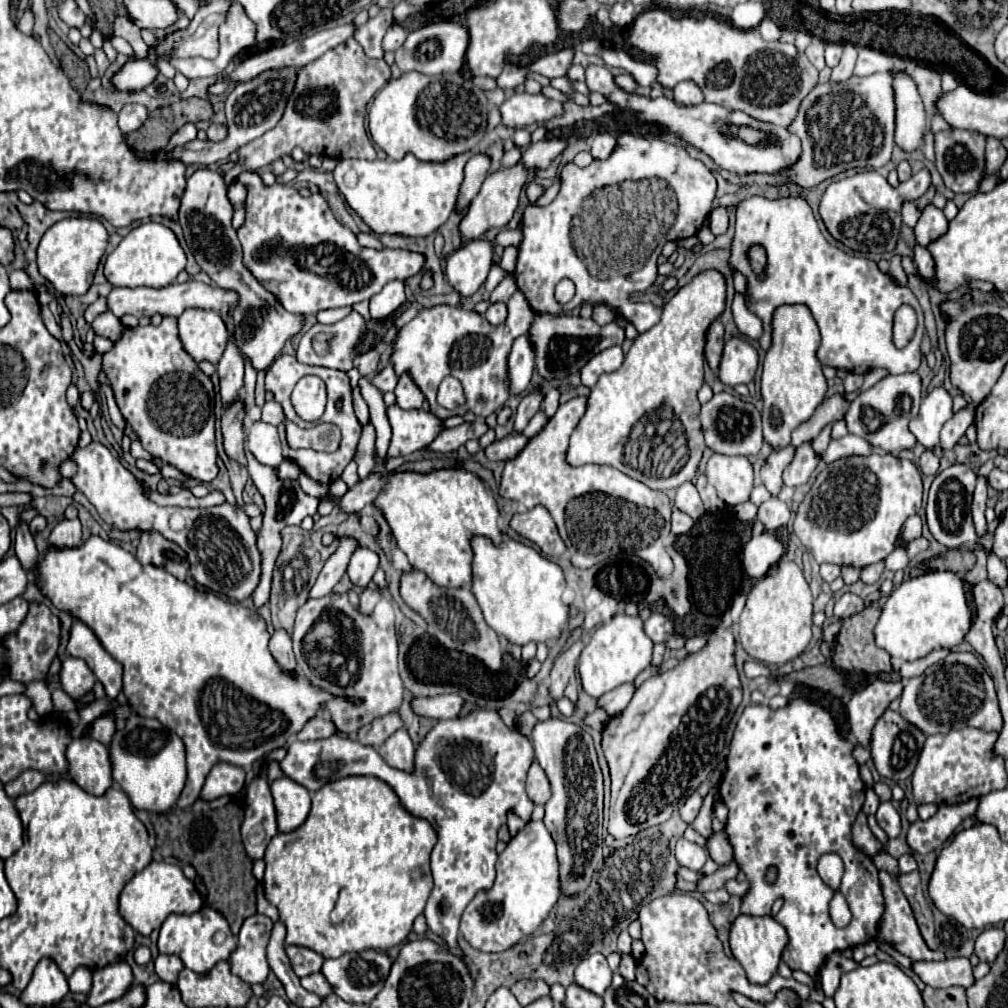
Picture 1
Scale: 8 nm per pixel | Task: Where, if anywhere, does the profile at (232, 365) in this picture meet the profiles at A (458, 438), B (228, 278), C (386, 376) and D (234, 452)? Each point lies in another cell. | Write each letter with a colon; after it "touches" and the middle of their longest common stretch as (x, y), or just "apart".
A: apart
B: touches (237, 347)
C: apart
D: touches (234, 401)

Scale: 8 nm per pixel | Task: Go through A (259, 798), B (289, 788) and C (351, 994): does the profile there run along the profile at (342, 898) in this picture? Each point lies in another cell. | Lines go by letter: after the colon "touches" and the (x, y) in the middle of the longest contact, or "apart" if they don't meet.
A: touches (268, 844)
B: touches (304, 820)
C: touches (366, 949)

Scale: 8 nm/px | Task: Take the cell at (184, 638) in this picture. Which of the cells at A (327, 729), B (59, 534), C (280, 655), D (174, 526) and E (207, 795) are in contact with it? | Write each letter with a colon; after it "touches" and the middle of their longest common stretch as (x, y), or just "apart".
A: touches (306, 723)
B: touches (66, 548)
C: touches (276, 660)
D: touches (215, 593)
E: touches (212, 768)

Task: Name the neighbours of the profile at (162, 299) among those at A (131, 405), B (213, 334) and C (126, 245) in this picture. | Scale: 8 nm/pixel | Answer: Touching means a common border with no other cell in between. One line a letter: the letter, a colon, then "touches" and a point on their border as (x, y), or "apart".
A: touches (171, 316)
B: touches (201, 308)
C: touches (145, 286)

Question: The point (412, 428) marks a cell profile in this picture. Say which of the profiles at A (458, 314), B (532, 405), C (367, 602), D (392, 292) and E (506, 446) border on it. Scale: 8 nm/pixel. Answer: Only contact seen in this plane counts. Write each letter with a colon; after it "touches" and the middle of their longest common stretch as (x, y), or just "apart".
A: touches (436, 416)
B: apart
C: apart
D: apart
E: apart

